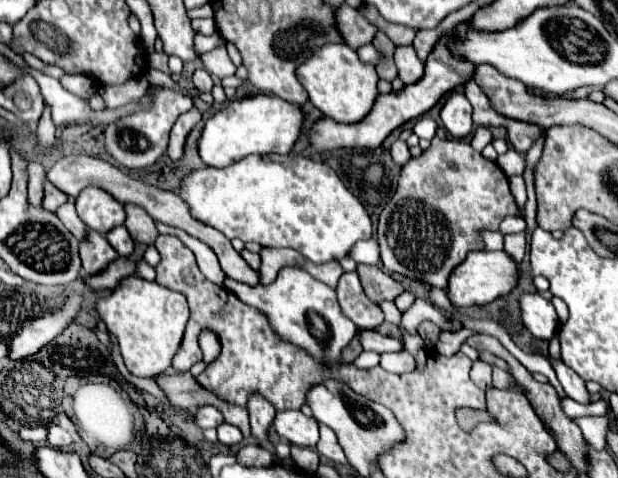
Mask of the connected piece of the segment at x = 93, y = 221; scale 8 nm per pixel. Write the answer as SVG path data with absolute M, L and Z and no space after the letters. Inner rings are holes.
M85 188L77 196L77 212L79 218L95 232L107 234L115 226L125 222L125 206L119 204L109 192L101 188Z

